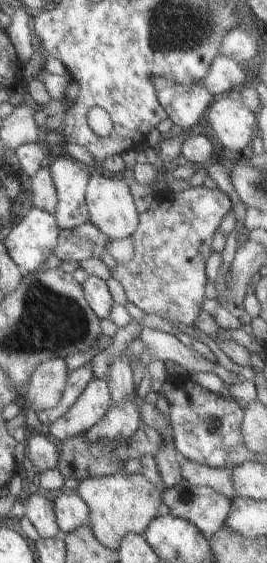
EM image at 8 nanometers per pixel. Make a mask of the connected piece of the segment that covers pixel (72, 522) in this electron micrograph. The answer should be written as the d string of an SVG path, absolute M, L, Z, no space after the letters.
M74 492L58 495L52 501L52 511L60 534L81 527L88 518L86 505Z

